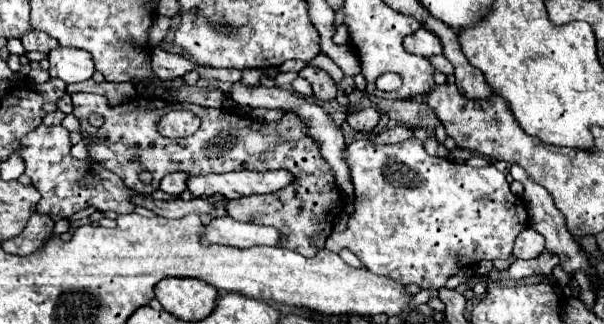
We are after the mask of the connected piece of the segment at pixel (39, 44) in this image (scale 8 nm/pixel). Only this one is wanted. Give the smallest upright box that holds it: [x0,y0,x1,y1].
[20,31,58,53]

